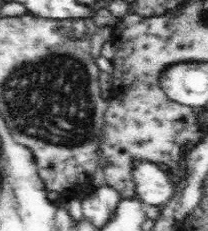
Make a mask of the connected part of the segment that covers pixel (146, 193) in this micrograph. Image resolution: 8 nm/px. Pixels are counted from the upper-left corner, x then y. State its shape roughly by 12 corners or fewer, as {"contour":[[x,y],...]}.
{"contour":[[135,162],[138,198],[161,207],[175,195],[175,180],[159,165]]}

